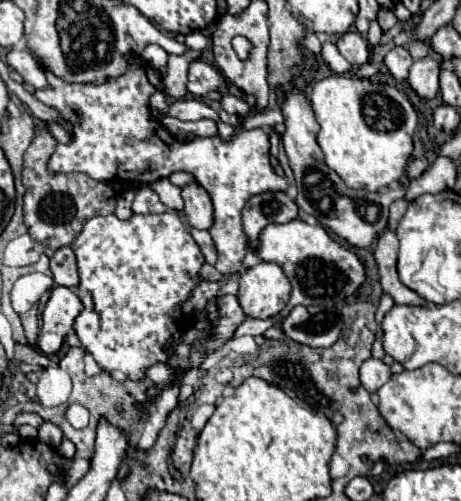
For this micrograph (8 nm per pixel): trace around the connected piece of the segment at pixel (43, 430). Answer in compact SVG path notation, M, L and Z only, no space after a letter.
M43 423L43 425L39 427L39 441L51 445L55 451L59 449L61 439L63 439L63 433L61 433L59 427L53 427L53 423Z

